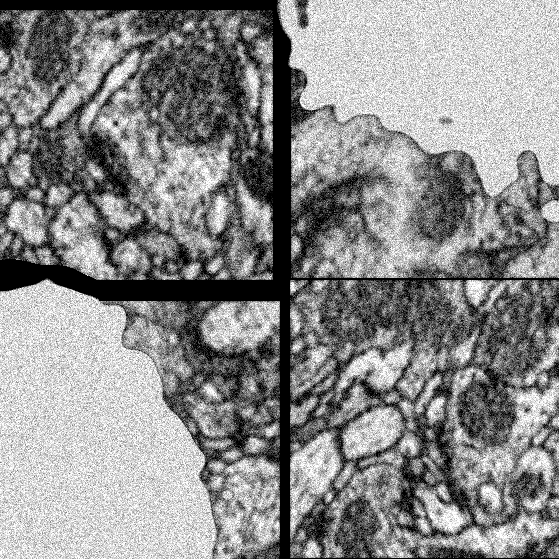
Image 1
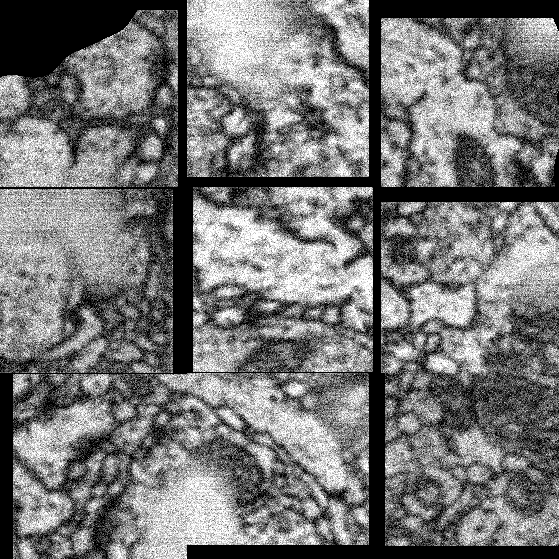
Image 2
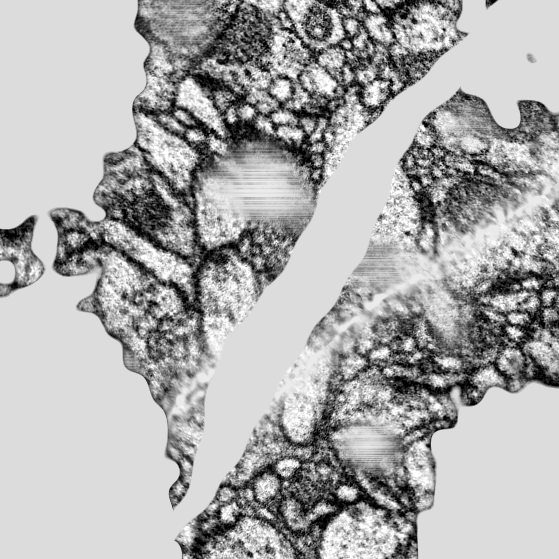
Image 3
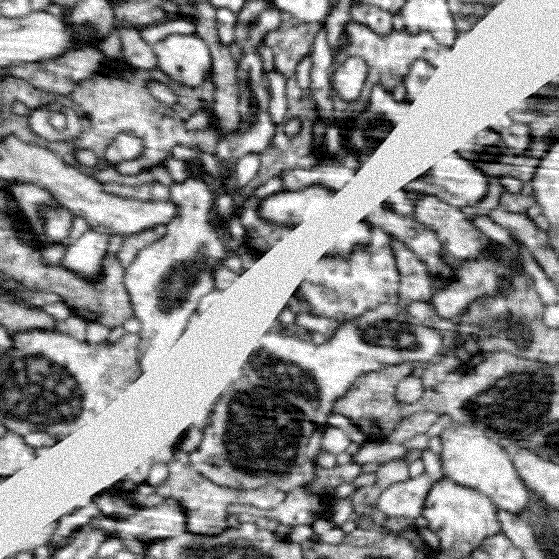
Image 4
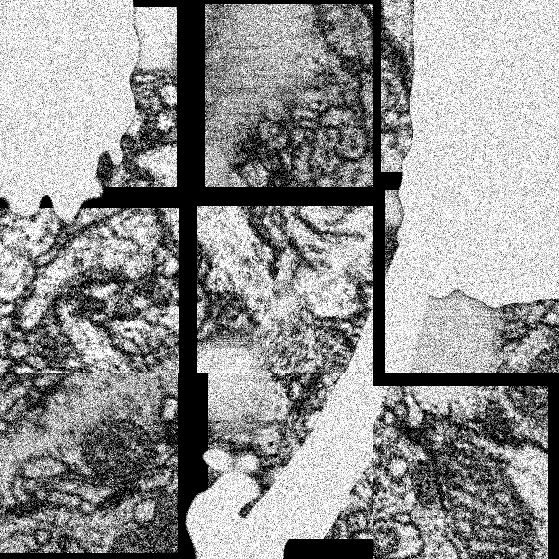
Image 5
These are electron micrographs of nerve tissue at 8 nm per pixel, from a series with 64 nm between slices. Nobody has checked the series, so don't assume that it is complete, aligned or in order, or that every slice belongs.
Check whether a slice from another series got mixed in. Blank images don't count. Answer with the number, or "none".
4

